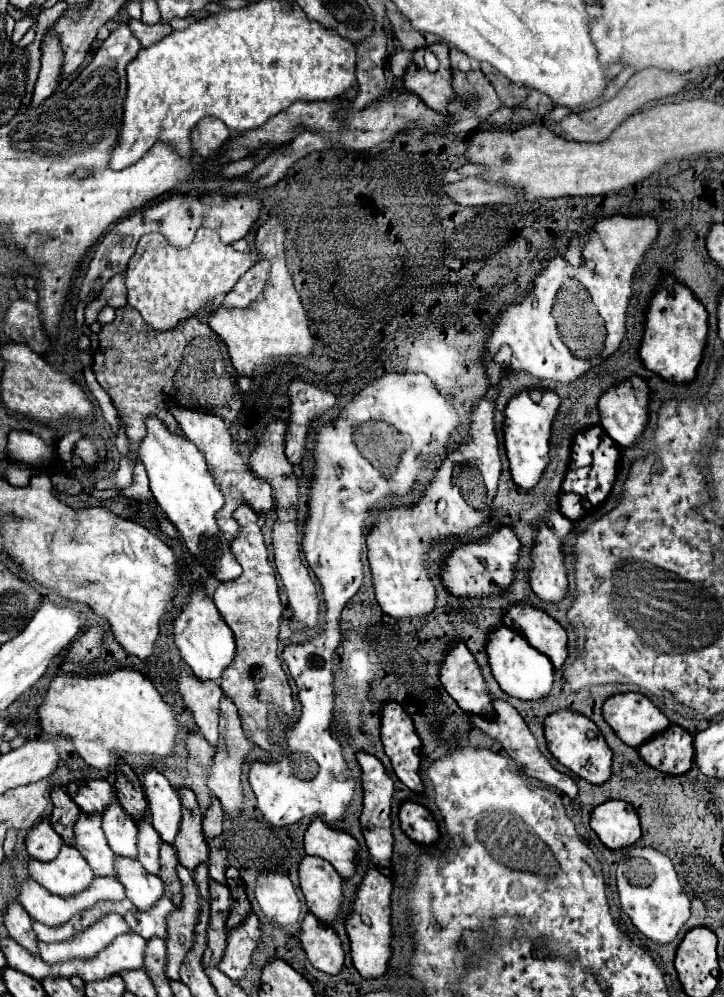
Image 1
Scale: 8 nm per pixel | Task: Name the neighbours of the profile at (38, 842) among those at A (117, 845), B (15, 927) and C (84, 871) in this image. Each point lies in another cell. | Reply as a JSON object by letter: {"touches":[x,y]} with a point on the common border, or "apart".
{"A":"apart","B":"apart","C":{"touches":[50,859]}}

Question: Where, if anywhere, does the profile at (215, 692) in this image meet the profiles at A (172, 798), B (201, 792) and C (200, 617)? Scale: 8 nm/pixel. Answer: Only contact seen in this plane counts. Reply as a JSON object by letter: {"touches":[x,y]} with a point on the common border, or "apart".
{"A":"apart","B":{"touches":[205,738]},"C":{"touches":[197,676]}}

